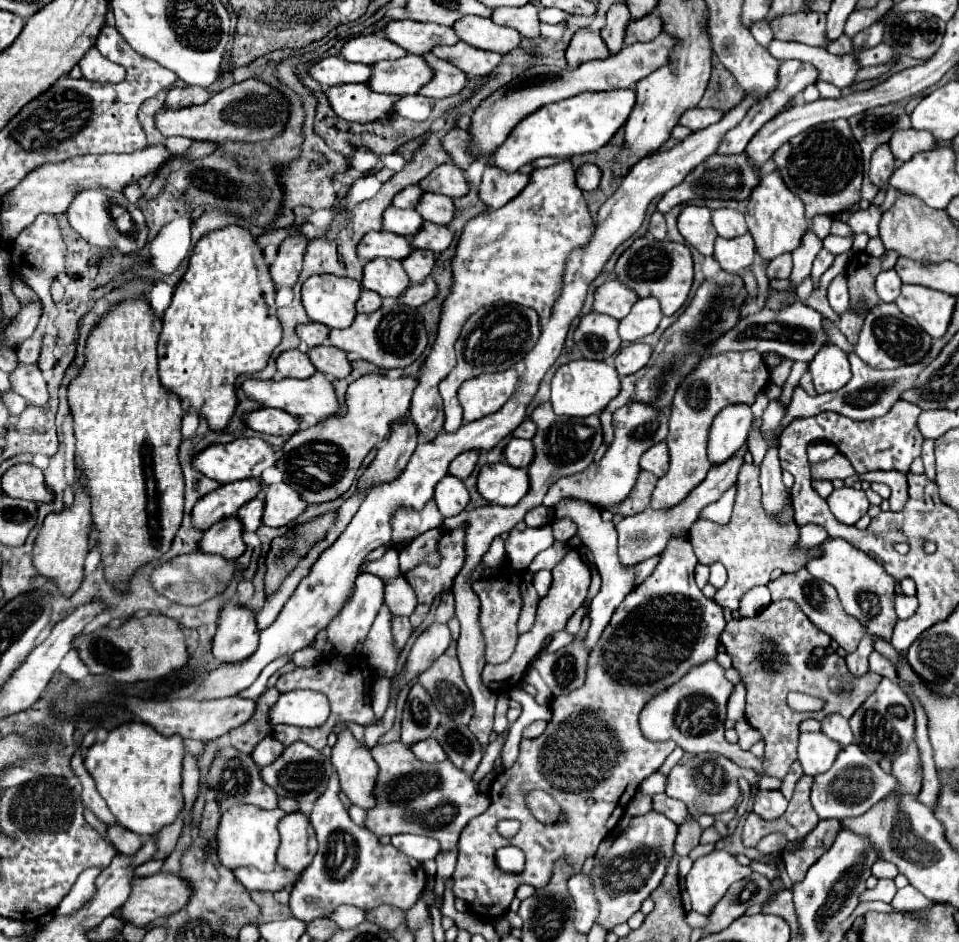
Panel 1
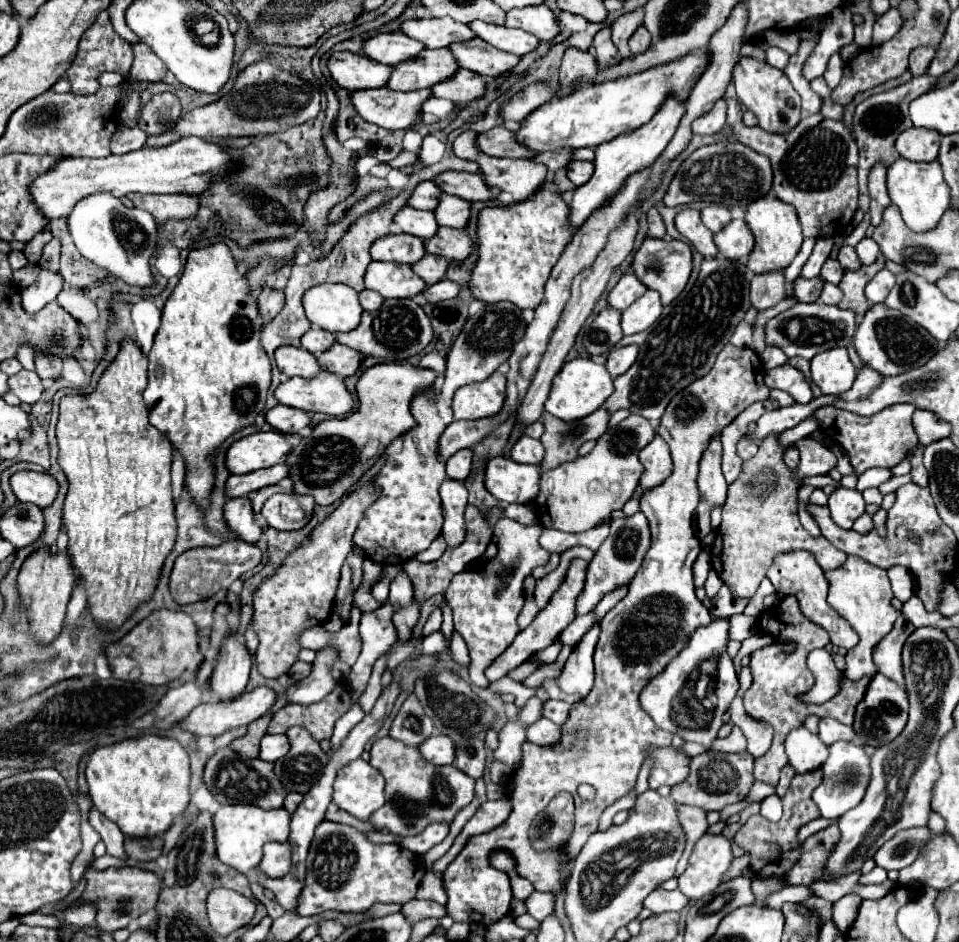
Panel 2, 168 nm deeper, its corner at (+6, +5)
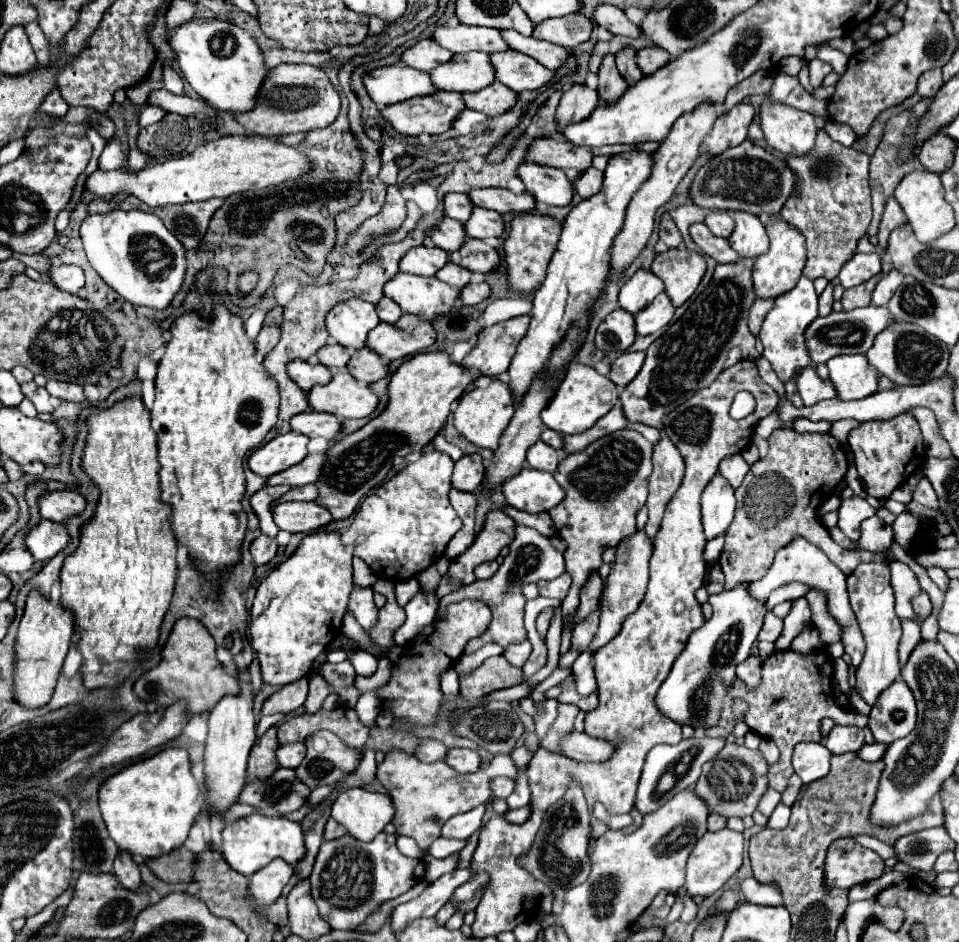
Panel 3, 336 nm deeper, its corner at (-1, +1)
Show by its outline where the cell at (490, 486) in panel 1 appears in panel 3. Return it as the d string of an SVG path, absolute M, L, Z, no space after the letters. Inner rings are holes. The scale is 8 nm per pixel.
M524 468L510 482L504 482L502 492L510 506L524 512L550 512L564 500L564 490L554 476L534 468Z

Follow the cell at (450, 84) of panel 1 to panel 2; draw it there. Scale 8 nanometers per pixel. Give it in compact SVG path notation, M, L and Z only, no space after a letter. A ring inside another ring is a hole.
M459 68L449 80L443 80L431 88L433 96L451 100L455 104L467 104L475 98L481 98L485 92L485 82L471 70Z

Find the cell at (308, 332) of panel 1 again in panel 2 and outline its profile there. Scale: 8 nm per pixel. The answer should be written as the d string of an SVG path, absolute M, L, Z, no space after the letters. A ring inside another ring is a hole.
M311 328L301 338L301 346L305 350L309 350L311 354L325 352L325 348L329 348L333 342L335 342L335 334L327 332L327 330L321 330L321 328Z

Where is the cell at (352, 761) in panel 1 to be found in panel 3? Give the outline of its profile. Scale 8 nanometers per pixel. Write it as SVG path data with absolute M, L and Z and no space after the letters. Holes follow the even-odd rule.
M350 788L332 804L332 818L356 840L372 842L394 816L394 804L386 794Z

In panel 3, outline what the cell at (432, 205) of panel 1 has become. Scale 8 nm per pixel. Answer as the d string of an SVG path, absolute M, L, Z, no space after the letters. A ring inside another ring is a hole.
M476 206L476 212L472 212L470 220L464 224L470 238L500 238L504 234L504 218L498 212L486 210Z

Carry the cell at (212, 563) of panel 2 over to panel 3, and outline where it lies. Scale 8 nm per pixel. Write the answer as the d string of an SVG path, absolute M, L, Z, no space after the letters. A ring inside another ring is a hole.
M258 536L252 546L250 546L250 554L256 562L256 566L262 566L262 564L268 564L278 552L278 542L276 538L270 538L270 536Z

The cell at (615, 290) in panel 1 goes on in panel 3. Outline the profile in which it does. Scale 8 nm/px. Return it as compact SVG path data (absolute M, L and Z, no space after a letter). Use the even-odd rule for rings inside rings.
M638 270L622 288L620 288L620 306L632 314L646 308L660 292L664 290L664 282L650 270Z

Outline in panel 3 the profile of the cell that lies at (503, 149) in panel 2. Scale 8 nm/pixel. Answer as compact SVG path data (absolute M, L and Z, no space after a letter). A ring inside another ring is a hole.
M540 138L530 146L528 162L552 168L576 168L578 172L584 172L592 166L592 152L588 146L574 146L562 138Z

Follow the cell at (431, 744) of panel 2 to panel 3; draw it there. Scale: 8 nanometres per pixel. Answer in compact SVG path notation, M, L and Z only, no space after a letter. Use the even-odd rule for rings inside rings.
M452 748L448 750L446 756L446 764L452 766L456 772L460 774L474 774L480 770L482 766L482 758L476 750L468 750L468 748Z

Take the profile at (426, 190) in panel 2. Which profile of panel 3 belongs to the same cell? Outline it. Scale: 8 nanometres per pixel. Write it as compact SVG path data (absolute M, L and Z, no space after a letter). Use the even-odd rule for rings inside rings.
M452 192L450 196L444 198L444 210L446 210L446 214L450 218L460 220L460 222L466 222L470 218L472 208L474 208L474 204L472 204L472 200L470 200L468 194L454 194Z

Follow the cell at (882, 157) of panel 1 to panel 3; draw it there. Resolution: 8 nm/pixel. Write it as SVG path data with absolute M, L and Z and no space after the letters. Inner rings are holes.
M888 200L886 204L886 210L884 210L884 216L882 216L882 224L880 224L880 232L878 232L878 248L880 250L886 250L886 244L888 244L888 236L892 230L900 228L908 224L902 208L896 204L896 200Z

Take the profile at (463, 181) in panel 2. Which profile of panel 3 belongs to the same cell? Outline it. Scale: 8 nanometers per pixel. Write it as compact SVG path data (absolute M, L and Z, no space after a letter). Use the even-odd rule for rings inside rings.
M482 188L470 192L470 198L476 206L496 210L500 214L528 214L536 210L536 198L528 192L514 194L504 188Z

